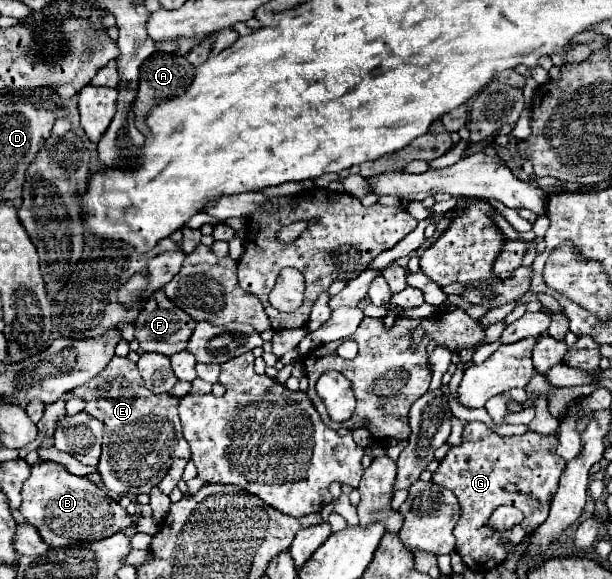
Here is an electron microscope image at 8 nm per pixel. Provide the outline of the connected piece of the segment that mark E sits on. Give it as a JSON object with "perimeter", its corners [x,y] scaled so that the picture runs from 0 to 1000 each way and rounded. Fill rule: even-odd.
{"perimeter":[[[186,615],[180,629],[144,660],[144,667],[150,677],[134,667],[131,684],[141,687],[137,712],[170,732],[160,815],[180,850],[209,860],[242,853],[271,822],[284,791],[310,791],[307,763],[294,743],[291,687],[239,674],[219,625]]]}

